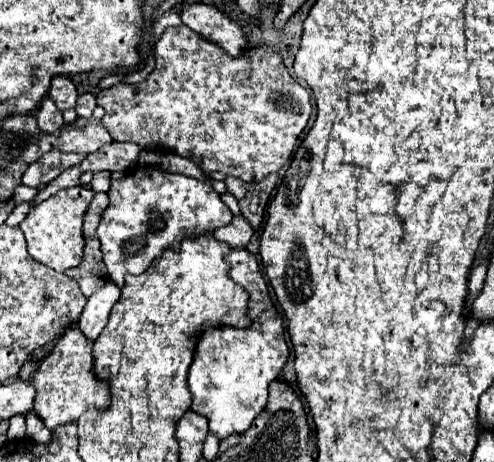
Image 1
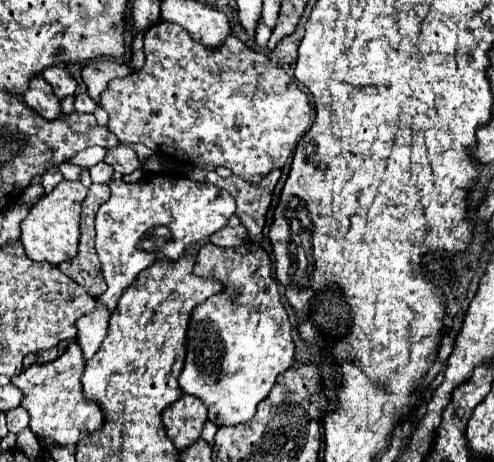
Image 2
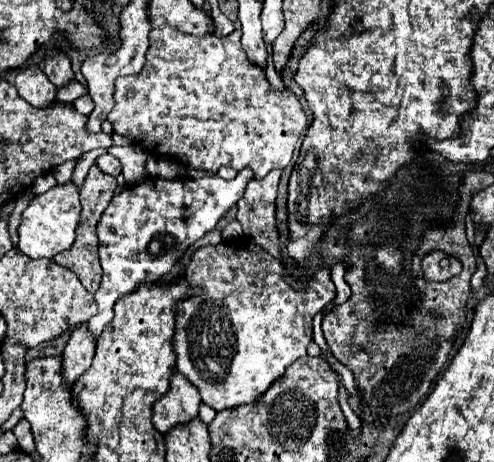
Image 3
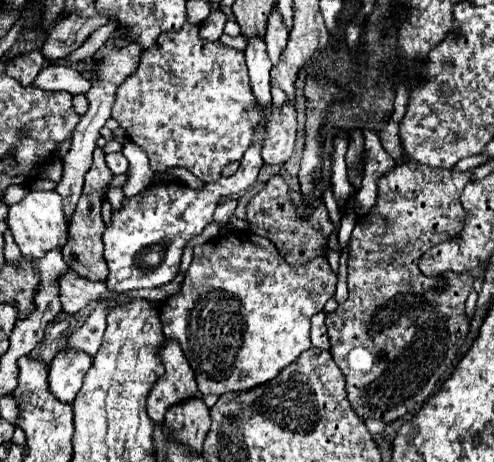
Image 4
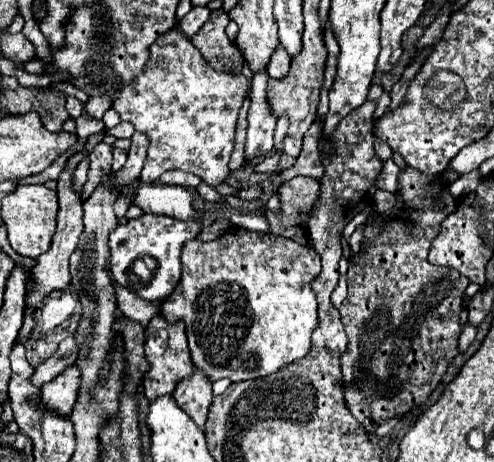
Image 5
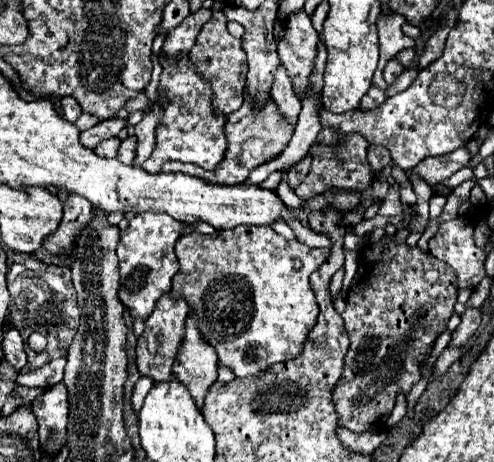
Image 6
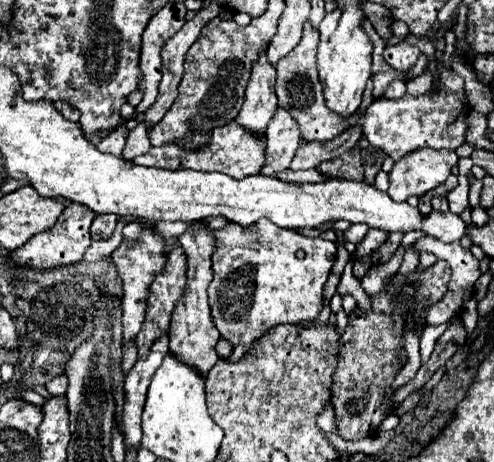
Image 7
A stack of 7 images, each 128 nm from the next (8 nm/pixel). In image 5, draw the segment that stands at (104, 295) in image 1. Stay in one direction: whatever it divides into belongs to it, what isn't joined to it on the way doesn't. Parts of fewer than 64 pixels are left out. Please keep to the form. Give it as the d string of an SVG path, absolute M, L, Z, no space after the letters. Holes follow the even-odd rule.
M70 364L64 372L60 372L60 376L44 384L40 404L62 416L70 416L76 404L78 388L80 388L80 368L76 368L76 364Z

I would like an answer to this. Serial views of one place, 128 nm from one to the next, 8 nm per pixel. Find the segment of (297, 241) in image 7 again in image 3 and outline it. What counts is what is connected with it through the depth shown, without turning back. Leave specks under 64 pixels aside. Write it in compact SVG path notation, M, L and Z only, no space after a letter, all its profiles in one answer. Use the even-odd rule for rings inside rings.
M248 236L200 246L190 256L184 276L188 282L200 286L202 294L190 296L176 306L176 368L190 384L198 388L202 402L216 412L256 402L294 360L302 358L312 342L312 318L336 296L336 288L326 268L320 268L306 288L294 288L284 273L281 262L264 252L264 248L260 248Z

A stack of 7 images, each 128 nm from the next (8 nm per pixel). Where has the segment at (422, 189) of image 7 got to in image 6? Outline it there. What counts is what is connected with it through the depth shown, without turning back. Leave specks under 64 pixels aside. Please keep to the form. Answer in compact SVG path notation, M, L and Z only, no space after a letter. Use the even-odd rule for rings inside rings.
M458 148L456 152L450 152L448 156L436 156L436 158L428 158L428 160L422 160L414 170L410 172L416 172L420 174L430 186L436 186L440 184L442 180L450 178L454 172L458 172L460 168L466 168L470 166L470 160L472 160L472 154L466 150L466 148ZM398 184L390 186L386 200L378 208L378 214L382 216L396 216L396 214L400 214L400 186Z

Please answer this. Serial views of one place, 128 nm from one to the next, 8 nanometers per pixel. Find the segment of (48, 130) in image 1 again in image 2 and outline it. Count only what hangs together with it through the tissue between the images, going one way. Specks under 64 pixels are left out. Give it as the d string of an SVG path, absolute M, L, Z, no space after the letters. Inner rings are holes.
M36 76L30 82L30 88L24 94L24 102L36 110L40 116L44 116L46 120L56 120L56 116L60 116L60 100L56 100L52 86L42 78Z

